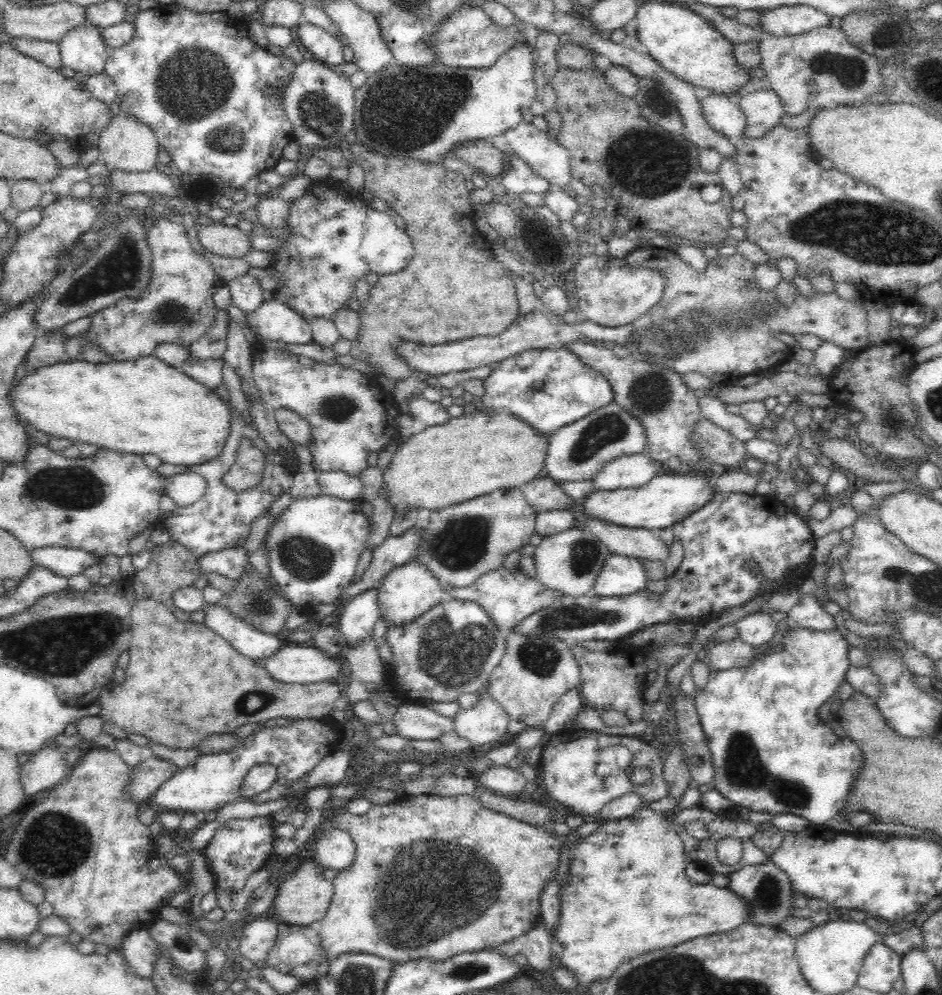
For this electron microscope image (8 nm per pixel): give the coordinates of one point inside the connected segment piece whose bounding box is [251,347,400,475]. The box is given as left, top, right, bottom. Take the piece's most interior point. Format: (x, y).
(349, 415)

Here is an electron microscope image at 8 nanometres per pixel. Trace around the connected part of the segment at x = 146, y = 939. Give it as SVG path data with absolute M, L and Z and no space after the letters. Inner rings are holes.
M138 927L128 931L118 948L122 949L128 966L136 974L144 978L151 976L158 944L151 938L146 928Z

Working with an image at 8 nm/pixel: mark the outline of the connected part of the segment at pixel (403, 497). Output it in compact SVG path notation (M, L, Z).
M470 410L468 414L448 419L446 423L426 427L407 438L396 449L389 465L382 470L382 497L395 511L428 508L432 511L484 496L497 488L516 487L540 476L548 438L540 436L528 423L511 413L495 412L493 416Z

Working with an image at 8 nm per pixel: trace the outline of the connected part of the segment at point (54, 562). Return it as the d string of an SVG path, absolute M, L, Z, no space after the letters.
M63 546L36 547L29 555L33 566L46 567L66 578L82 573L89 564L96 562L96 555Z

